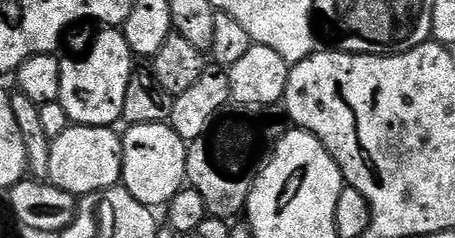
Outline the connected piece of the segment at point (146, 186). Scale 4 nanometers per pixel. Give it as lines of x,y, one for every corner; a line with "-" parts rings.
171,123
162,124
133,124
122,136
124,146
124,161
122,162
122,186
138,202
146,207
159,210
163,209
185,187
188,178
188,144
174,129

